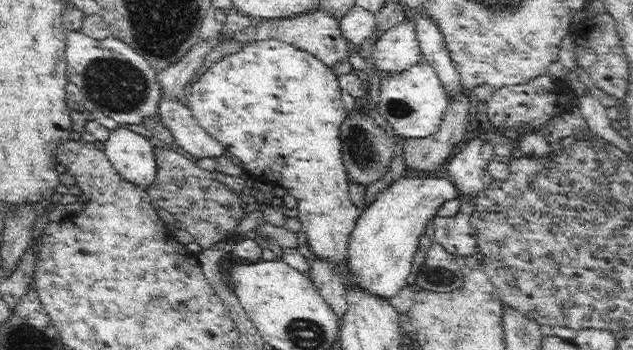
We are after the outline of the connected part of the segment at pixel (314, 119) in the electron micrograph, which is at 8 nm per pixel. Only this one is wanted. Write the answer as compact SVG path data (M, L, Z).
M257 40L249 42L249 45L244 46L241 51L225 55L219 59L217 63L209 65L205 71L198 72L195 78L191 81L190 91L187 94L185 102L192 111L197 123L212 137L215 138L225 150L233 153L234 157L239 159L244 165L246 173L251 177L251 180L273 183L275 186L280 186L287 189L287 193L291 197L295 197L297 201L296 208L298 209L298 218L302 223L302 230L308 235L308 242L317 256L341 262L345 258L347 248L347 237L355 225L356 219L360 211L355 207L350 198L350 185L347 183L345 166L341 161L341 142L339 142L339 124L343 121L344 104L341 101L340 86L338 78L332 69L324 67L317 58L307 54L299 48L288 46L277 40Z

